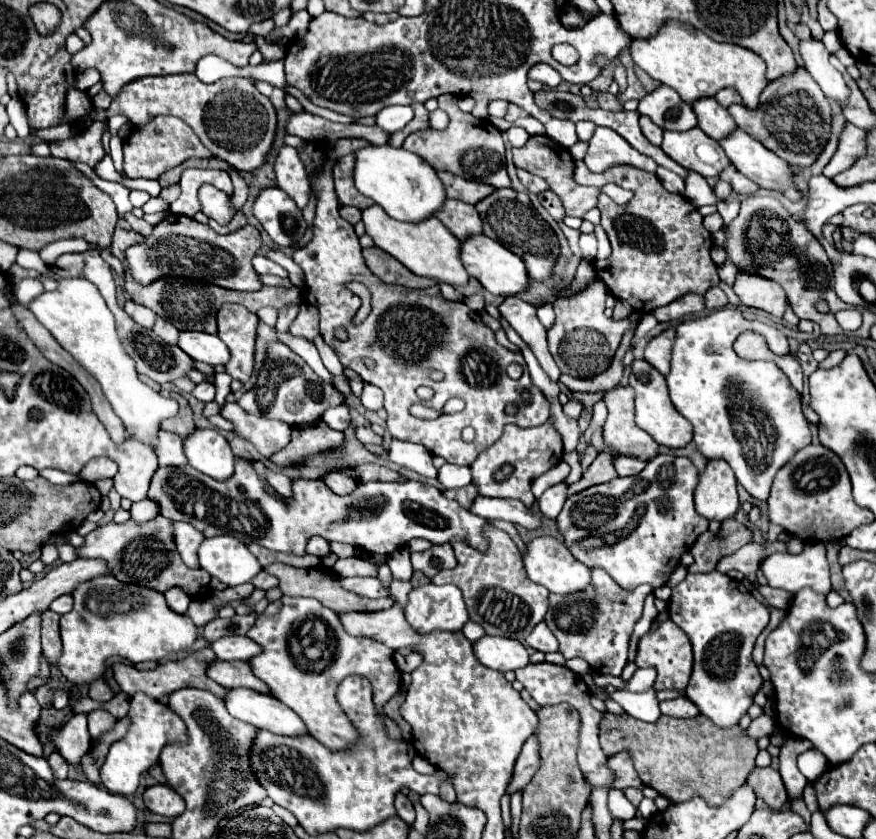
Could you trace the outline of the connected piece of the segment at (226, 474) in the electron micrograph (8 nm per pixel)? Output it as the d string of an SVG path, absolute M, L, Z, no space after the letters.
M196 429L184 441L184 453L194 469L216 481L228 481L234 475L236 455L216 429Z

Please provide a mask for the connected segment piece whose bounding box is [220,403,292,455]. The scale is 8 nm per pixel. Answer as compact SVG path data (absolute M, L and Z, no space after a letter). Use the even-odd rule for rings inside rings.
M226 403L220 415L228 419L234 425L234 433L250 441L258 449L258 453L274 455L290 441L290 431L292 431L290 425L244 413L238 403Z

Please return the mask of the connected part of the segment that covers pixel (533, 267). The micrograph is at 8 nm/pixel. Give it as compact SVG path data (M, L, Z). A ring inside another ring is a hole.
M496 189L490 197L476 203L476 209L484 225L484 235L518 253L522 261L526 261L526 269L532 279L546 281L552 277L556 259L560 255L560 243L552 227L532 207L526 193L518 193L514 189Z

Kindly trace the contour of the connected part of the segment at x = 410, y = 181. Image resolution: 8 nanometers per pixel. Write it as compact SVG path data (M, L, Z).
M368 145L356 151L354 183L362 195L378 203L392 219L406 223L420 223L430 219L438 209L442 209L444 201L448 199L434 167L416 153L410 153L402 147Z

